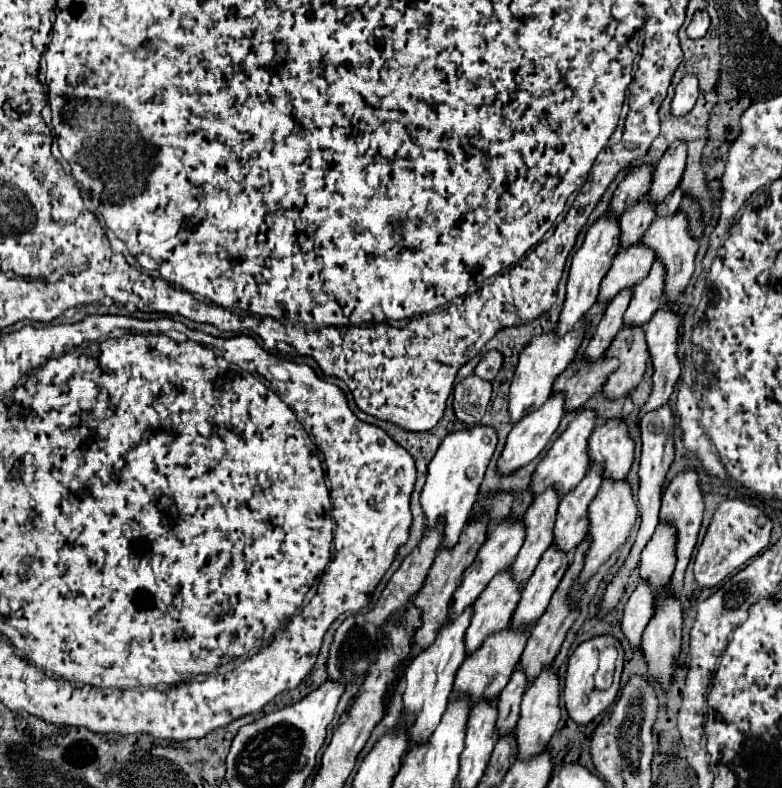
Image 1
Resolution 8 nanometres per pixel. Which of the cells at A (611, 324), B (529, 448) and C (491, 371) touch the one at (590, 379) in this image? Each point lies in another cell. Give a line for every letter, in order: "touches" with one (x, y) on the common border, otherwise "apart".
A: touches (593, 361)
B: touches (563, 400)
C: apart

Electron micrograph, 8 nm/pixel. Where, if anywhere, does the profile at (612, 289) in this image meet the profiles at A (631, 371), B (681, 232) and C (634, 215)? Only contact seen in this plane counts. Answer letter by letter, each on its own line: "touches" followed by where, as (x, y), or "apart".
A: apart
B: touches (650, 249)
C: touches (629, 247)

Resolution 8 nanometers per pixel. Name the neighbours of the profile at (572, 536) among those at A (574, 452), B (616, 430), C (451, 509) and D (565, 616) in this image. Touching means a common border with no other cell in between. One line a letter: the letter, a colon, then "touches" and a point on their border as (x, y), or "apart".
A: touches (576, 484)
B: touches (599, 468)
C: apart
D: touches (579, 545)

